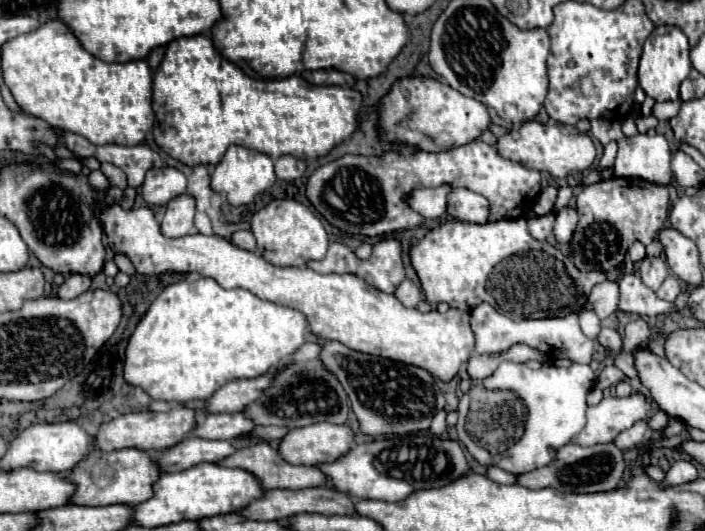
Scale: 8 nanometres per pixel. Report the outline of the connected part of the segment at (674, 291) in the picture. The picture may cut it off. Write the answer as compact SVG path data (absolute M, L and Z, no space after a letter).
M669 275L669 277L663 281L663 285L659 287L657 297L659 297L659 299L663 299L663 301L675 301L679 293L681 293L681 287L679 287L677 277Z

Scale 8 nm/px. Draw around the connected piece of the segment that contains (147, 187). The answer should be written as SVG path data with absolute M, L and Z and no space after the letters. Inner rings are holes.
M169 165L153 167L145 175L145 183L141 185L141 197L147 205L165 205L173 197L185 193L187 179L185 175Z

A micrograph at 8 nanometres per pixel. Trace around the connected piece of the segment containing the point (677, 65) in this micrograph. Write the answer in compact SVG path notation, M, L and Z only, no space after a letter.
M655 27L651 37L643 45L643 55L639 61L639 85L655 101L675 101L679 99L679 85L689 75L689 43L681 29L677 27Z

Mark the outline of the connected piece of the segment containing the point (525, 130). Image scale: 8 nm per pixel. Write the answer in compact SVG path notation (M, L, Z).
M529 121L521 129L503 135L495 147L501 149L501 153L505 153L505 157L509 157L511 161L517 161L529 169L547 171L553 177L567 177L569 173L589 169L589 165L597 157L593 139L587 133L564 133L564 130L557 126L561 125L554 124L553 121L548 121L547 124Z

